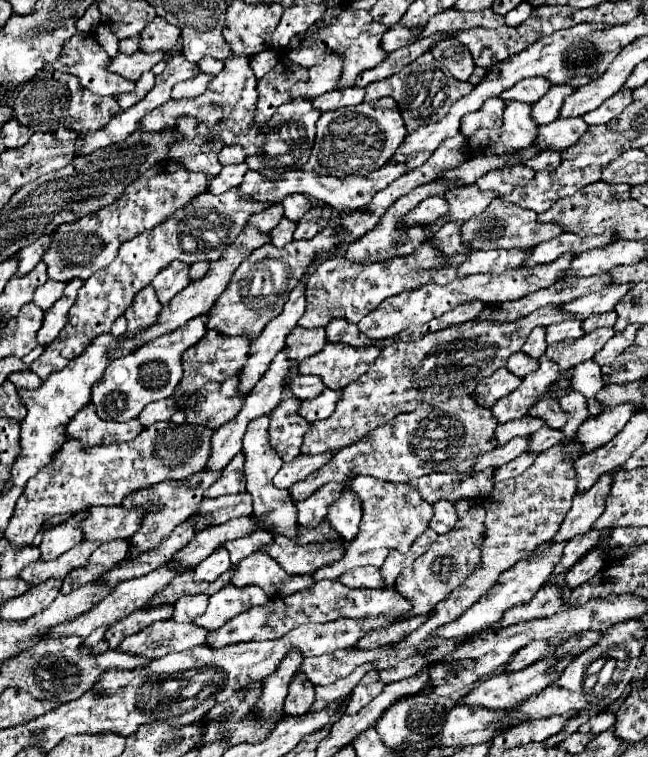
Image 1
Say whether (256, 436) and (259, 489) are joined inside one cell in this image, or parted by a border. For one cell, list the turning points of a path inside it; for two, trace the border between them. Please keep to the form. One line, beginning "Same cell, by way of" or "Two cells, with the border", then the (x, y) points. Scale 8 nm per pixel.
Same cell, by way of (258, 463)

